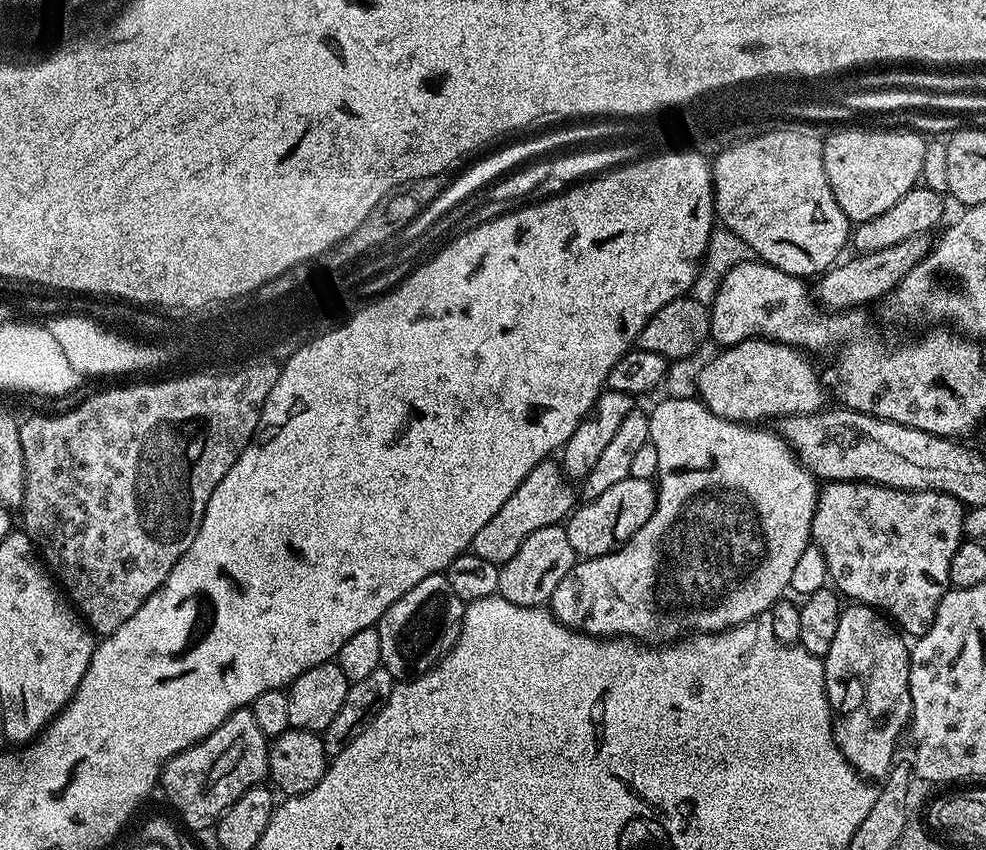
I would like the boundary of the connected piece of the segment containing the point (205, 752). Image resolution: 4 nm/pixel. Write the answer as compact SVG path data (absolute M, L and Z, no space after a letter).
M241 710L230 714L226 722L211 736L187 752L179 752L164 765L162 788L164 796L172 800L172 808L193 828L200 832L203 828L211 829L220 816L246 790L261 783L268 776L269 737L261 736L258 722L252 720L252 713Z

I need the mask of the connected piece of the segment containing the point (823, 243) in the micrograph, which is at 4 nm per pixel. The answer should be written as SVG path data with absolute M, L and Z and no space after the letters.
M808 132L760 134L735 143L728 149L725 161L717 163L711 172L710 191L715 215L719 223L742 238L763 263L791 276L819 277L841 259L840 251L850 240L850 221L842 206L838 206L826 178L821 137Z

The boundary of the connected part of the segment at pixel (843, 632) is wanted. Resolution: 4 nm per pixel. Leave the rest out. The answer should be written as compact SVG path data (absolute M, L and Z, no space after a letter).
M852 602L841 611L834 642L822 659L840 753L861 776L883 781L894 763L896 743L912 719L909 641L875 608Z

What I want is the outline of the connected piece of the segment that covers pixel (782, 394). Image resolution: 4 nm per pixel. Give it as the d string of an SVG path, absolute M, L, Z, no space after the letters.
M767 338L743 340L740 344L717 351L713 361L698 374L698 399L716 416L737 422L764 422L767 416L779 418L819 412L825 407L824 388L820 385L820 376L816 373L815 366L807 358L809 359L801 349L794 348L791 344L778 344Z

